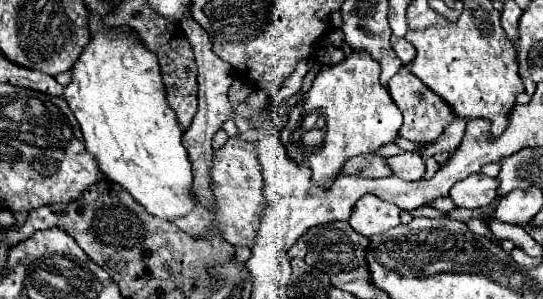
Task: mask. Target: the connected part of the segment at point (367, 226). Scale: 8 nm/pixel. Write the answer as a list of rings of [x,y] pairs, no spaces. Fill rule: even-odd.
[[[373,194],[361,196],[361,200],[355,204],[353,214],[349,218],[349,224],[355,232],[363,236],[373,236],[387,232],[389,228],[399,224],[399,208],[395,204],[389,204],[387,200],[381,200]]]

